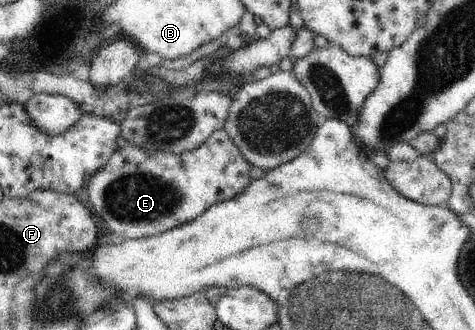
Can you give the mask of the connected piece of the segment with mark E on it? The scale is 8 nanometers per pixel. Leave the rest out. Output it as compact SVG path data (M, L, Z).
M224 129L213 132L204 144L182 154L161 150L149 153L136 143L126 142L89 178L89 200L92 208L104 220L108 235L116 234L123 239L155 237L192 222L216 202L224 202L238 196L250 182L250 168L250 162Z

